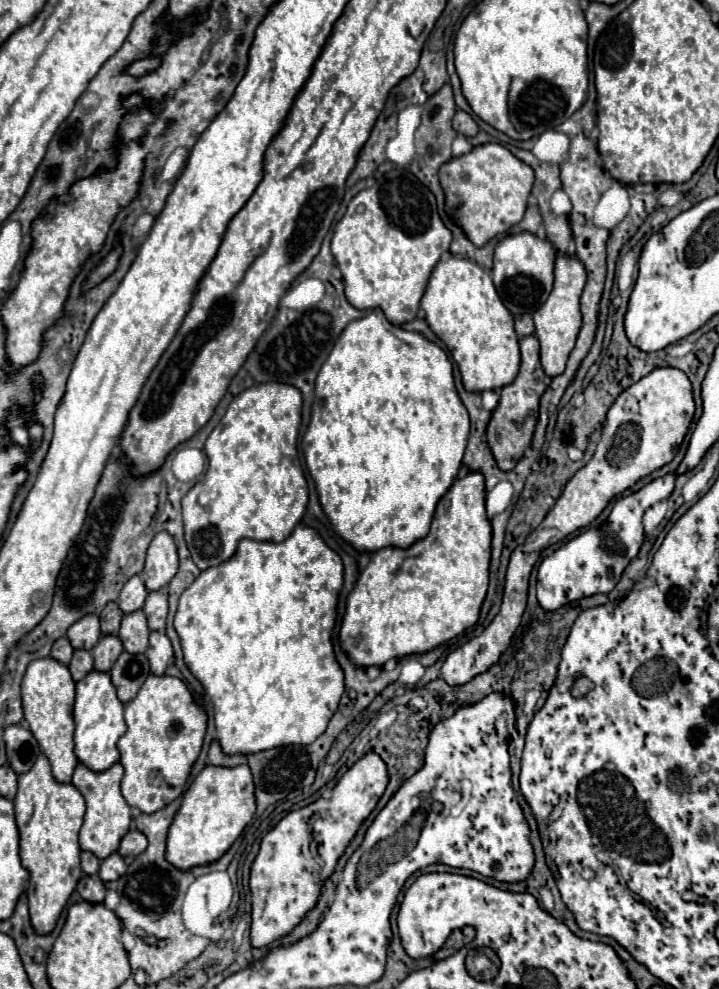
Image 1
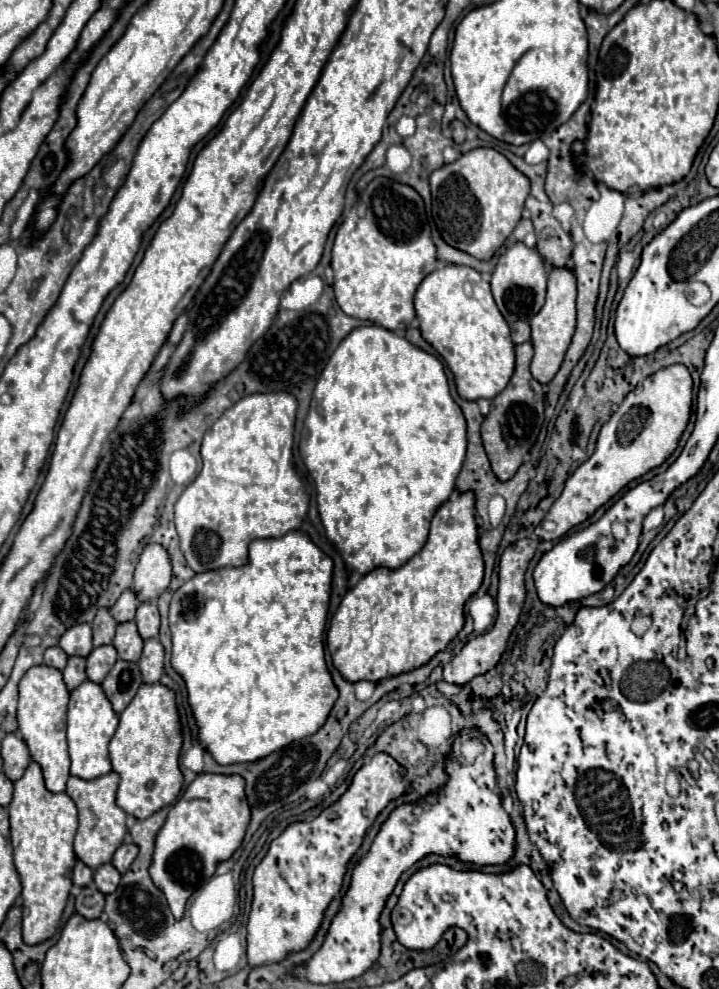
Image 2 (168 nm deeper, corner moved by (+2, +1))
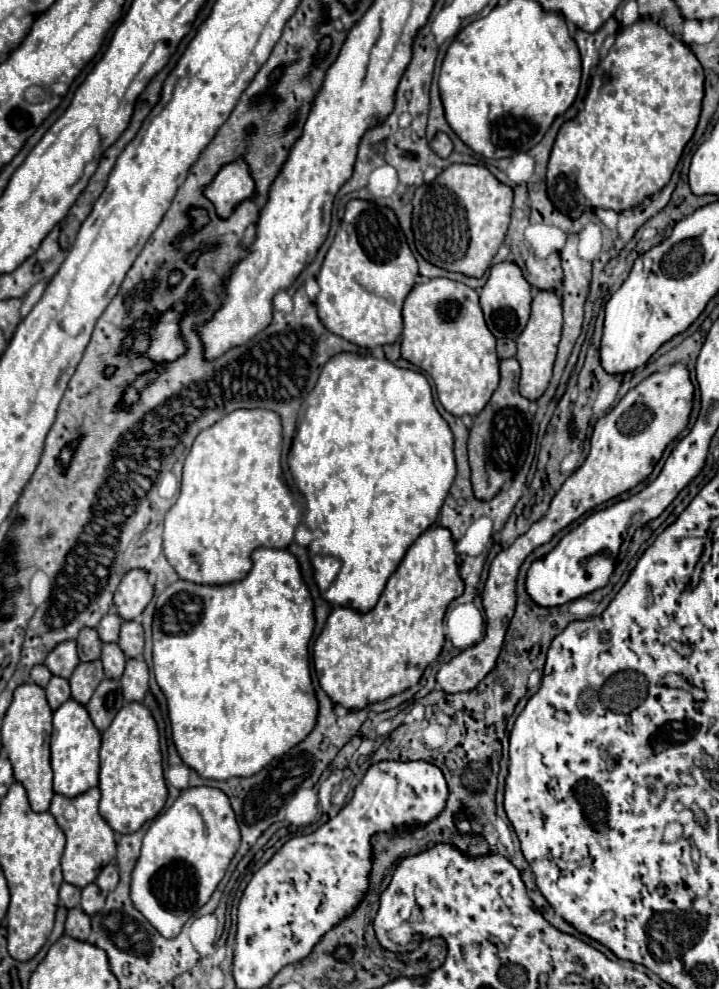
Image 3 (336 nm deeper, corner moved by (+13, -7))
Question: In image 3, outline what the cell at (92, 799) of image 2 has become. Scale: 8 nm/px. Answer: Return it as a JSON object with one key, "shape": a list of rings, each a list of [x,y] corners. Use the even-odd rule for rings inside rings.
{"shape":[[[91,788],[83,792],[77,798],[67,798],[61,794],[55,794],[51,800],[49,812],[57,820],[59,828],[67,836],[65,852],[61,858],[61,868],[63,868],[63,880],[67,884],[73,884],[77,888],[85,888],[87,884],[93,884],[97,874],[101,872],[103,866],[107,866],[115,858],[115,834],[111,826],[99,816],[99,788]]]}

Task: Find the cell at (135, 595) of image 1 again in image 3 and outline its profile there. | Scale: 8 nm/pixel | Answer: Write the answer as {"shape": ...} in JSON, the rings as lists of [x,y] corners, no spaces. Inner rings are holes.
{"shape":[[[107,614],[103,616],[103,620],[99,622],[99,626],[95,628],[99,634],[101,642],[117,642],[119,640],[119,628],[121,628],[121,618],[117,614]]]}

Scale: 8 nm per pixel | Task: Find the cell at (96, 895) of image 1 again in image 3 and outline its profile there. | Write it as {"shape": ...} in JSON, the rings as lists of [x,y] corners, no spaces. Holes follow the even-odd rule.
{"shape":[[[73,908],[73,910],[67,914],[65,934],[71,936],[71,938],[75,938],[75,940],[87,942],[87,940],[89,940],[89,934],[91,934],[91,918],[89,918],[83,910]]]}

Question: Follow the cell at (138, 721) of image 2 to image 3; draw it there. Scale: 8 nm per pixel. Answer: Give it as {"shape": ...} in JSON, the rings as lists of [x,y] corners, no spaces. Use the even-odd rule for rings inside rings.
{"shape":[[[141,702],[125,704],[111,726],[103,732],[101,742],[101,774],[99,774],[99,814],[119,834],[133,834],[145,822],[153,820],[167,800],[167,786],[161,766],[159,732],[147,706]]]}

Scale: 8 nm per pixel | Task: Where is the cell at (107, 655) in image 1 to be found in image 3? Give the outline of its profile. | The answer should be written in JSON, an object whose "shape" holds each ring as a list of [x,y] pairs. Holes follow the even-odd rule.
{"shape":[[[99,660],[95,662],[85,662],[79,664],[73,672],[73,676],[69,678],[69,686],[71,686],[71,698],[79,704],[87,704],[91,694],[95,692],[95,688],[99,686],[99,682],[105,678],[103,674],[103,666]]]}

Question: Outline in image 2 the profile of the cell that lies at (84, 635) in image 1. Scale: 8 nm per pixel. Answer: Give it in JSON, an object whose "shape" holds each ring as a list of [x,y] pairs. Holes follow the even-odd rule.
{"shape":[[[78,624],[66,630],[66,634],[60,638],[60,648],[68,656],[88,656],[92,652],[92,628],[90,624]]]}

